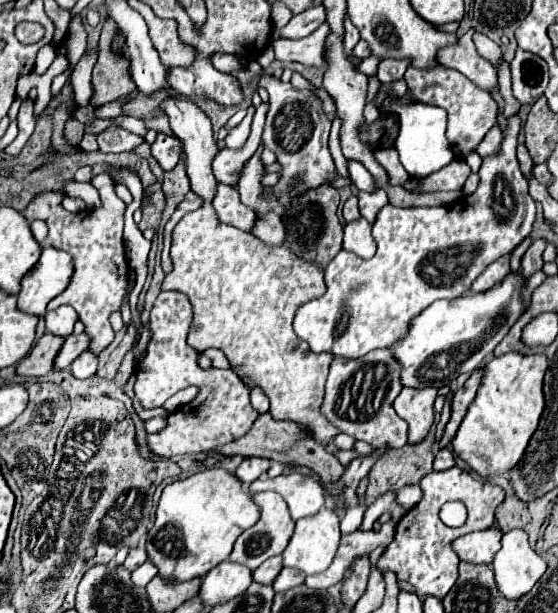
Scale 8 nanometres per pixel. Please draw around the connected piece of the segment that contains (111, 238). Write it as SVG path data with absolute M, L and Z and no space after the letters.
M106 173L96 176L92 183L95 183L101 195L102 205L98 209L90 209L88 213L84 211L70 213L62 207L60 191L42 191L30 201L30 205L24 211L24 217L28 221L34 221L34 219L46 221L50 245L70 253L74 261L74 275L70 279L70 285L62 291L62 295L50 301L48 309L56 309L60 305L74 307L78 317L86 325L86 333L92 337L92 343L88 349L92 353L100 353L114 337L108 317L112 311L120 311L122 299L126 295L128 263L126 263L124 241L122 241L126 203L116 197L114 183Z

